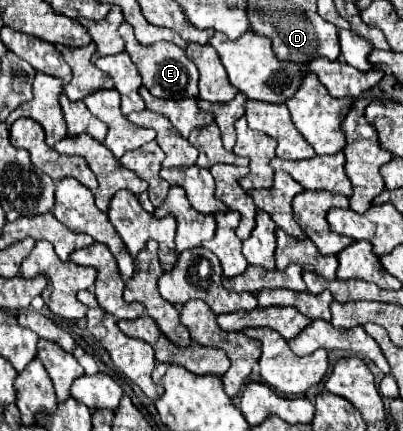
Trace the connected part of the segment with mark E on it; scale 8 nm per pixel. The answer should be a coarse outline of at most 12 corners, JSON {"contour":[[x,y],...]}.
{"contour":[[122,23],[126,51],[160,99],[198,95],[198,69],[174,43],[144,47]]}

